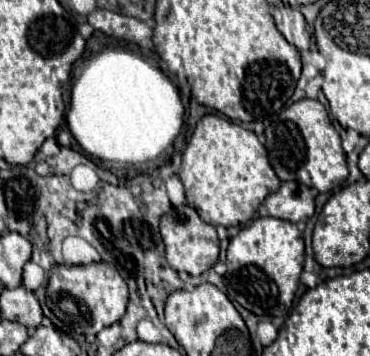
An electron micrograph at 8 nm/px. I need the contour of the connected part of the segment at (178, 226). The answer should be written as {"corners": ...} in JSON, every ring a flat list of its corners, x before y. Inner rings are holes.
{"corners":[[184,204,172,208,168,214,160,218,160,234,166,248,166,260,176,272,188,272,190,276,200,276,208,268,212,268,218,260,218,236,212,224,206,224,198,212]]}

